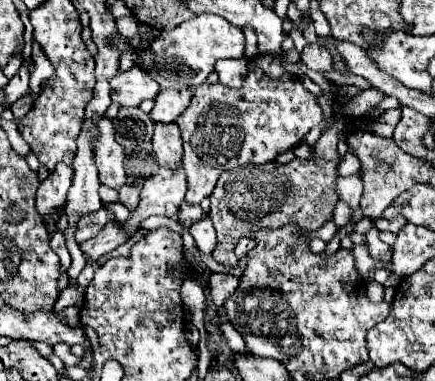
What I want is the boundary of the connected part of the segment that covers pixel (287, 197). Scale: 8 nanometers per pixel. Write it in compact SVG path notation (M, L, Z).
M329 126L323 130L315 148L315 158L303 160L295 158L287 164L267 162L263 166L239 166L227 170L219 176L217 186L211 200L209 218L217 230L217 246L213 250L215 262L223 266L237 266L235 260L235 244L239 238L269 228L281 228L287 224L295 224L303 230L317 230L325 220L331 220L335 202L339 200L335 194L335 178L337 178L337 144L339 130L337 126Z

